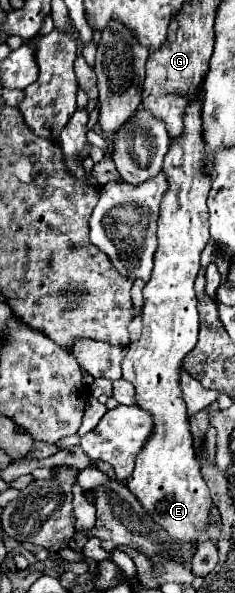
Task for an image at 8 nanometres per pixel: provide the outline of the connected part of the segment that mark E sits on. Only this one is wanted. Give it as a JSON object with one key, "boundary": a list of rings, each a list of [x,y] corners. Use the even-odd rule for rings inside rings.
{"boundary":[[[192,99],[184,111],[184,129],[178,139],[170,139],[170,151],[164,157],[162,171],[168,179],[168,191],[160,203],[158,249],[154,255],[152,279],[144,287],[142,337],[128,345],[122,361],[122,377],[136,389],[136,405],[152,413],[154,431],[136,459],[136,467],[128,479],[128,489],[140,499],[144,509],[152,511],[152,519],[160,523],[172,539],[194,541],[206,531],[212,499],[194,455],[194,441],[186,403],[180,389],[180,371],[184,357],[198,341],[198,299],[194,279],[200,271],[200,253],[210,241],[208,233],[208,191],[212,187],[210,173],[204,171],[204,139],[202,139],[202,103]]]}

